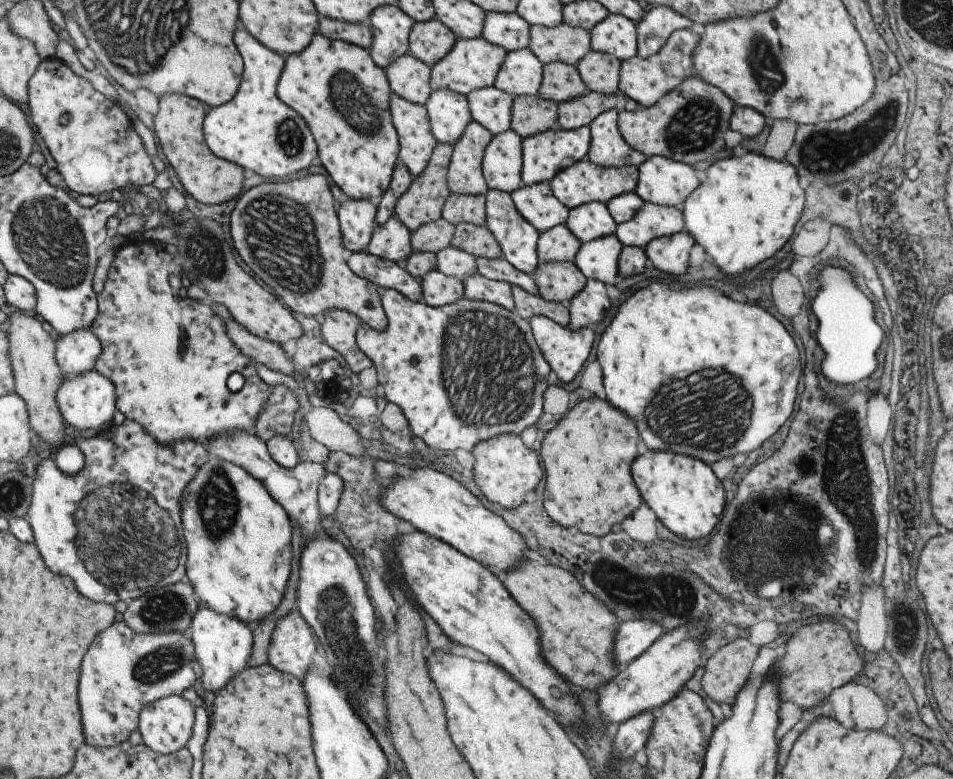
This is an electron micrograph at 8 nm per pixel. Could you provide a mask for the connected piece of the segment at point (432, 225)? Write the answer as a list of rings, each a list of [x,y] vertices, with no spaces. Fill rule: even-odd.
[[[440,217],[420,225],[411,232],[411,245],[416,252],[433,252],[446,248],[452,242],[455,225]]]

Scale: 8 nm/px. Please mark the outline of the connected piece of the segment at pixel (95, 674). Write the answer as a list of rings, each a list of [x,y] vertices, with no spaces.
[[[120,621],[98,634],[90,646],[90,652],[84,656],[78,690],[86,744],[110,748],[129,740],[129,736],[139,730],[139,714],[145,706],[167,696],[181,696],[184,690],[196,687],[198,677],[194,671],[194,660],[197,658],[190,628],[182,632],[146,634],[134,632],[124,621]]]

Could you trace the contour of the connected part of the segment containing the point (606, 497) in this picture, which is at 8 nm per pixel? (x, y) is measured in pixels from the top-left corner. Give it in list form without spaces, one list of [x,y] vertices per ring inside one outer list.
[[[598,397],[578,402],[558,426],[546,434],[542,442],[542,462],[546,472],[546,490],[544,490],[544,508],[558,524],[566,528],[578,528],[586,534],[604,536],[610,532],[612,524],[630,516],[640,504],[642,496],[630,476],[630,464],[638,456],[638,430],[636,422]]]

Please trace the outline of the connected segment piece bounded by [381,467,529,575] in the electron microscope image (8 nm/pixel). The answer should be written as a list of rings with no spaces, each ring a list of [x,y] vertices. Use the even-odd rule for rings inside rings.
[[[428,467],[412,470],[412,478],[400,477],[396,479],[394,486],[385,487],[381,503],[388,512],[406,520],[406,522],[410,522],[418,528],[418,531],[447,542],[458,552],[465,554],[468,558],[477,560],[500,575],[518,569],[525,560],[528,560],[524,556],[524,550],[529,548],[525,538],[517,530],[511,529],[499,514],[488,510],[481,498],[468,490],[461,482]]]

